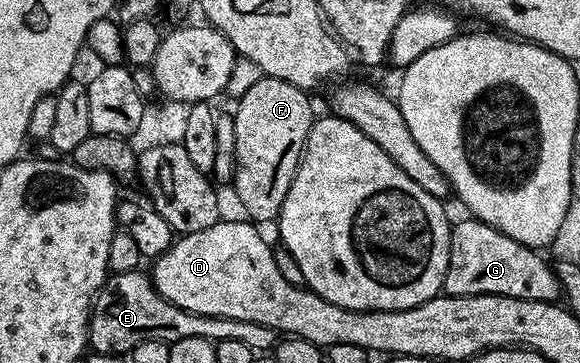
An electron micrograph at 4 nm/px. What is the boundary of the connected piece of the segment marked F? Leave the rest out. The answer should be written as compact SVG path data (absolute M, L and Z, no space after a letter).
M262 75L261 80L236 101L237 112L234 111L232 117L237 165L231 188L237 191L237 200L245 207L244 215L250 221L273 222L280 217L315 119L309 96L306 89L291 86L291 82Z

